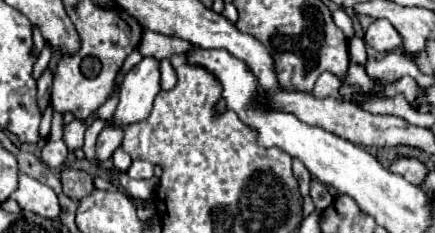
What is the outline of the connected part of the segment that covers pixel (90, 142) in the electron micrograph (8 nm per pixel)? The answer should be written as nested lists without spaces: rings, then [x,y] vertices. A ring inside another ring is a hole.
[[[94,120],[94,124],[86,130],[86,140],[84,140],[84,146],[82,146],[82,150],[84,150],[84,154],[86,154],[86,158],[92,162],[92,164],[96,164],[98,160],[94,158],[94,152],[90,150],[90,146],[94,146],[96,144],[96,138],[98,138],[98,134],[100,134],[100,130],[104,128],[104,120]]]

